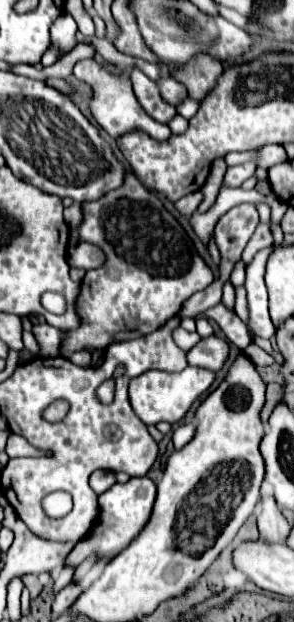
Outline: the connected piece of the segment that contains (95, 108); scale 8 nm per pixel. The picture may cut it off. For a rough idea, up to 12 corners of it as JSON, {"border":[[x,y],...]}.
{"border":[[81,60],[73,74],[93,88],[95,122],[113,138],[145,130],[167,140],[187,130],[175,114],[153,120],[137,102],[129,72]]}

